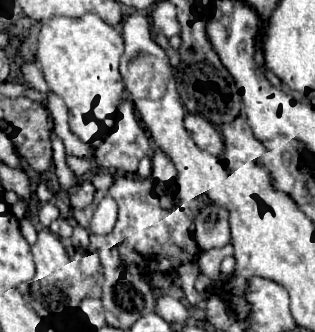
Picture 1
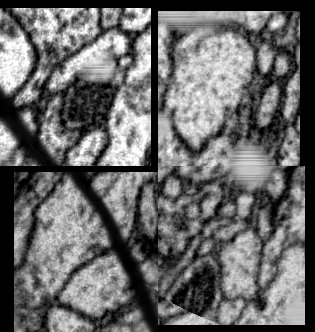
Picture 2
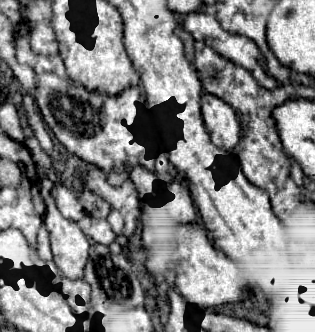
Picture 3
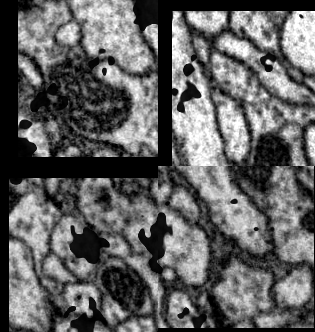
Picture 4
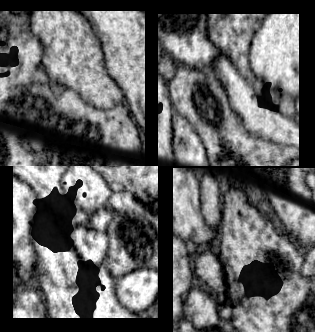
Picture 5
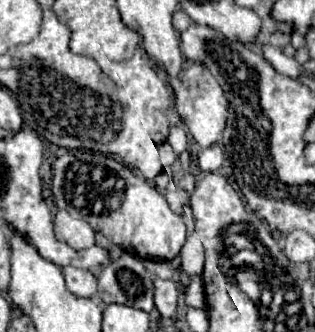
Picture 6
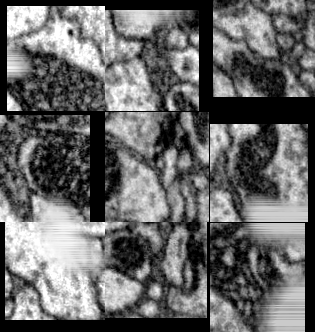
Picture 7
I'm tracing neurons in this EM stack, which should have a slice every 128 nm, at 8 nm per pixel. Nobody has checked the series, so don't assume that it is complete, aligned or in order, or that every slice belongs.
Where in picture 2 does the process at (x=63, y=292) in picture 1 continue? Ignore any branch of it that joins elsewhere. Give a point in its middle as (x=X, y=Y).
(x=239, y=259)

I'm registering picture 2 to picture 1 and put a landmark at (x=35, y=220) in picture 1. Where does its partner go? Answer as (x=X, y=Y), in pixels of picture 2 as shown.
(x=261, y=221)

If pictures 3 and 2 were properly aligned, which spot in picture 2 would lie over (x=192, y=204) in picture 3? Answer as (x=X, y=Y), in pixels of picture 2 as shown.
(x=133, y=228)

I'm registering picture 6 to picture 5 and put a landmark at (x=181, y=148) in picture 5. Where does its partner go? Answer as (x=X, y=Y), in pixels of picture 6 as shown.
(x=198, y=91)

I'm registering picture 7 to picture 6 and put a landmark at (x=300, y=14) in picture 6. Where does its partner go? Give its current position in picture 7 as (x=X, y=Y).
(x=308, y=13)

